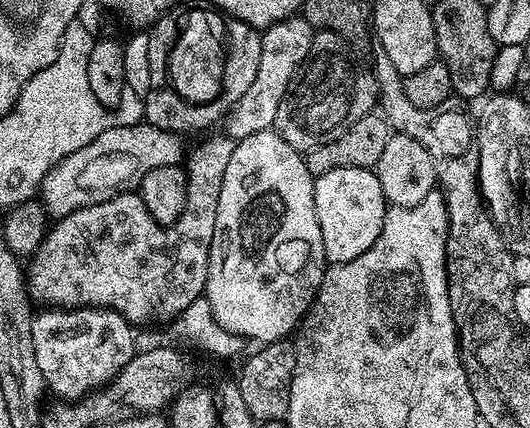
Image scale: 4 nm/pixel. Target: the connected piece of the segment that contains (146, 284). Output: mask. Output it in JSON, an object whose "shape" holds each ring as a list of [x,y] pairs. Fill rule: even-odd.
{"shape":[[[219,133],[211,137],[207,143],[198,143],[194,148],[189,148],[188,154],[184,159],[186,169],[186,208],[180,218],[170,227],[162,227],[148,213],[141,195],[134,191],[126,191],[122,195],[112,197],[108,201],[100,201],[100,205],[88,205],[81,207],[76,213],[68,213],[63,219],[57,220],[47,230],[42,243],[28,259],[28,270],[25,272],[27,292],[35,304],[49,305],[54,309],[65,309],[68,307],[106,307],[113,311],[119,311],[127,321],[135,325],[150,325],[153,319],[170,319],[180,316],[186,310],[189,303],[194,299],[203,296],[206,289],[206,278],[208,277],[208,257],[210,256],[212,235],[216,229],[216,201],[220,201],[220,185],[224,185],[224,169],[228,169],[228,160],[232,157],[232,149],[235,140],[225,133]],[[78,230],[82,230],[82,263],[78,263]]]}

